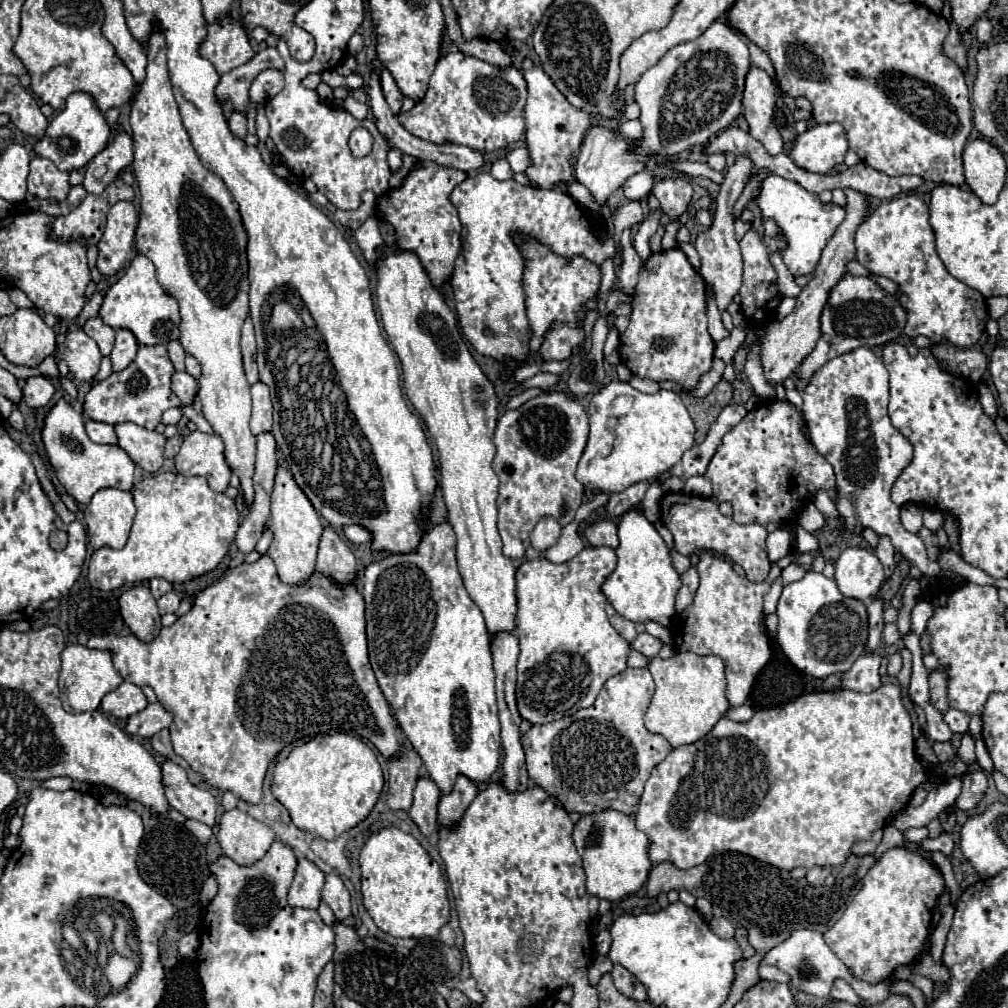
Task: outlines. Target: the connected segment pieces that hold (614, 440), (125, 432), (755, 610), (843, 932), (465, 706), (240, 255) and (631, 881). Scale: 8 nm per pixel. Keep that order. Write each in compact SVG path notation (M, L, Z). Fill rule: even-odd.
M616 380L590 400L588 412L590 438L576 470L576 478L586 488L622 492L636 482L656 482L660 474L668 472L694 446L696 426L682 398L672 390L644 394L628 382Z
M132 422L114 426L118 434L118 446L134 460L138 468L148 474L156 474L164 462L164 434L156 430L146 430Z
M702 552L696 564L700 586L696 590L694 602L678 616L674 616L670 632L678 652L696 654L718 654L726 664L726 696L730 706L742 706L752 690L756 674L770 660L770 644L764 628L762 598L770 590L771 584L781 574L781 569L773 563L768 577L763 582L750 582L738 576L732 564L714 552Z
M892 848L884 852L884 856L870 868L852 904L844 910L842 918L824 934L824 940L856 978L872 984L882 982L886 980L886 976L894 972L896 966L914 964L914 960L920 956L928 936L932 912L942 892L944 892L942 874L922 854L912 852L908 848Z
M442 522L432 526L430 530L426 530L426 534L422 536L416 552L410 554L388 554L380 560L374 560L372 564L366 566L364 570L364 578L362 578L362 596L366 600L366 634L368 634L368 652L370 652L370 664L374 668L376 680L388 700L388 704L394 708L396 720L402 728L402 732L406 734L406 738L410 740L410 744L418 750L418 754L424 760L424 766L428 770L428 776L438 784L438 788L448 794L454 786L454 780L458 774L468 776L470 780L474 780L476 784L484 784L490 780L490 776L494 774L496 766L498 766L498 758L500 758L500 722L498 722L498 706L496 706L496 694L494 694L494 670L492 670L492 652L490 652L490 636L484 624L484 616L480 612L480 608L472 602L472 598L468 596L464 584L462 584L462 576L456 568L456 534L450 526L450 522Z
M156 26L146 44L148 64L146 78L140 82L138 92L132 100L130 126L134 138L134 162L132 172L136 176L138 188L142 190L142 206L136 228L136 250L150 258L156 266L156 276L162 288L172 294L180 304L180 344L192 354L200 366L202 376L198 380L198 396L202 400L202 414L214 432L224 442L224 460L232 474L240 478L240 492L246 506L254 502L254 454L256 436L250 432L250 384L246 382L240 354L240 330L248 316L248 262L246 262L246 230L238 204L234 202L230 190L218 178L218 174L204 168L200 162L190 136L182 124L178 104L172 94L172 84L166 66L166 40L162 30Z
M604 810L582 816L574 826L574 844L584 860L586 890L592 896L606 898L610 902L634 894L646 882L652 862L648 858L648 838L634 826L634 818L618 810Z

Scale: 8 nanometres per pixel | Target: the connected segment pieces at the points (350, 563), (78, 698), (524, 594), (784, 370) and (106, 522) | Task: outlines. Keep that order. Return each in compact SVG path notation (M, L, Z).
M328 526L324 528L318 544L316 568L342 584L356 582L356 558L348 544Z
M68 644L62 652L62 670L60 670L60 700L62 706L72 712L88 712L100 706L100 700L116 690L122 682L122 676L112 666L112 656L104 650L92 650L82 644Z
M586 546L578 556L564 564L538 558L526 560L516 570L516 636L520 638L516 704L520 716L530 724L548 724L592 706L604 682L626 668L630 644L610 626L604 612L608 600L600 592L602 582L614 570L614 566L616 554L612 548Z
M844 190L848 196L846 202L846 218L844 222L838 226L836 234L830 238L830 242L826 244L820 262L816 266L814 278L802 288L800 296L796 298L796 306L792 310L790 316L786 316L782 322L770 322L764 338L762 338L762 364L764 364L764 374L768 378L770 384L776 382L784 382L784 378L788 378L800 364L802 360L814 350L818 338L820 338L820 314L822 308L828 302L830 290L840 282L840 278L846 274L846 264L856 260L856 248L854 248L854 234L858 230L858 226L864 222L866 214L868 214L868 200L866 194L858 192L858 190Z
M102 488L98 490L84 510L88 540L92 548L122 548L128 540L136 506L130 490Z

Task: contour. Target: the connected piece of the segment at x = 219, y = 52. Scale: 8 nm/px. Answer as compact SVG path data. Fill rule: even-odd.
M224 16L206 26L206 38L200 44L200 56L208 58L218 74L224 74L230 72L230 68L242 66L254 56L249 41L244 24L232 16Z

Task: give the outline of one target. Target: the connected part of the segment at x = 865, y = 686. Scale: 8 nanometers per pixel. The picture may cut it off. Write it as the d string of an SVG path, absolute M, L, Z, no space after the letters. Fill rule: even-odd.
M862 654L854 666L842 676L842 688L854 690L854 692L872 692L876 690L880 682L880 656L878 654Z

